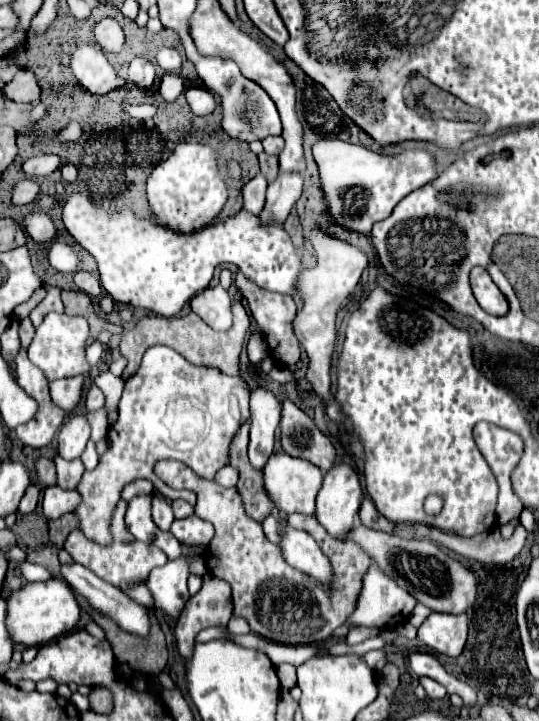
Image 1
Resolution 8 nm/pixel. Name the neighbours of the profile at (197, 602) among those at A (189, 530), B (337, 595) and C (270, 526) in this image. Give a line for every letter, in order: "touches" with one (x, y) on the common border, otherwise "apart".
A: apart
B: touches (230, 588)
C: apart

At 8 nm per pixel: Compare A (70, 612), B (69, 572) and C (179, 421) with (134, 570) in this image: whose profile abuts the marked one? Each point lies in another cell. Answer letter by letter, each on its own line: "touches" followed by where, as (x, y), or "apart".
A: apart
B: touches (97, 575)
C: touches (108, 527)

